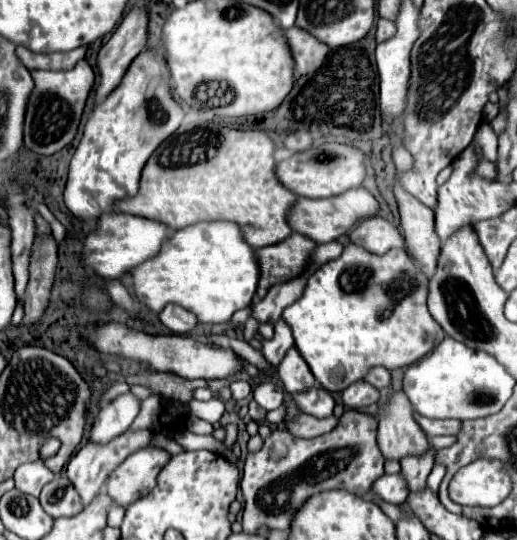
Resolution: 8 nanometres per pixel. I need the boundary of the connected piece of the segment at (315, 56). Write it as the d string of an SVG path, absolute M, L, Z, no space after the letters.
M297 26L285 30L285 36L293 50L295 76L313 74L319 70L319 66L323 66L325 56L329 52L329 48L323 42L319 42L315 36L307 34L307 30L301 30Z

